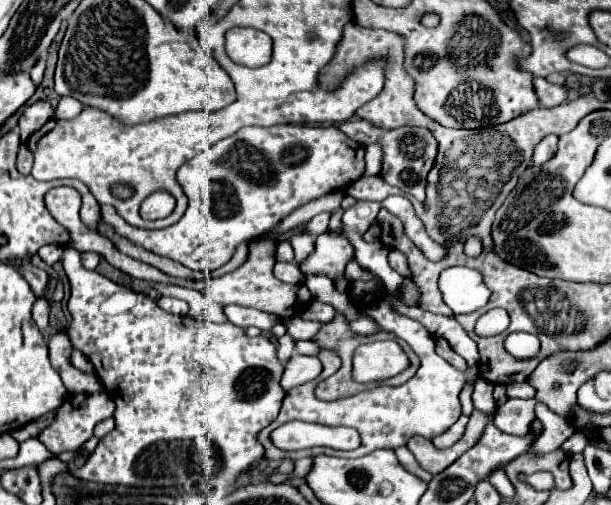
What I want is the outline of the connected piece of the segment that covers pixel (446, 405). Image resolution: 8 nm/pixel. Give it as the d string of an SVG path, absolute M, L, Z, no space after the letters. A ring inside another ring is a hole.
M390 293L382 295L374 305L370 305L366 309L366 313L378 321L378 325L382 327L382 331L396 333L396 337L410 337L410 347L412 351L418 355L420 359L420 369L416 371L416 375L406 381L400 387L374 387L370 391L362 391L358 395L346 397L346 399L338 399L338 401L320 401L314 395L314 387L318 385L320 379L330 377L332 373L338 371L341 367L340 357L336 357L336 353L332 351L320 351L318 357L322 361L322 373L320 377L316 377L314 381L308 381L300 387L294 387L282 403L280 415L276 421L272 421L266 429L260 431L260 443L266 449L266 457L268 459L300 459L300 457L314 457L318 453L328 453L334 457L364 457L376 449L396 449L400 445L406 445L408 439L412 435L422 435L426 439L432 439L440 433L444 433L446 429L450 429L450 425L454 425L458 421L458 417L462 415L462 405L460 405L460 393L466 385L476 383L476 375L478 375L478 367L470 367L466 371L458 371L454 369L448 361L444 361L442 357L438 357L434 353L434 337L426 331L426 327L418 321L412 321L404 315L398 315L390 309L388 303ZM288 421L308 421L308 423L320 423L320 425L346 425L346 427L354 427L360 433L362 445L356 451L336 451L336 449L326 449L326 447L312 447L312 449L304 449L304 451L282 451L278 449L272 441L270 441L270 433L288 423Z

